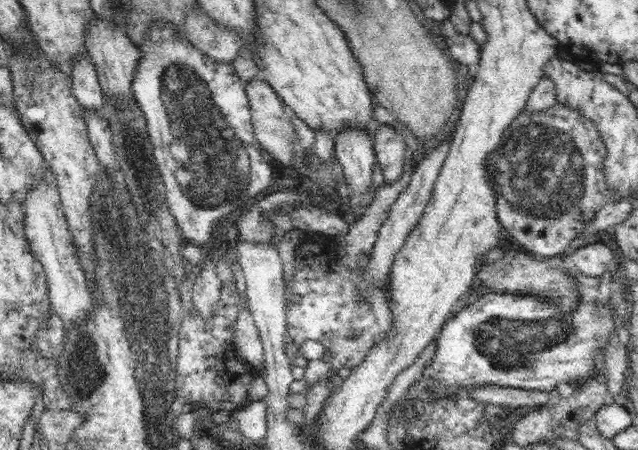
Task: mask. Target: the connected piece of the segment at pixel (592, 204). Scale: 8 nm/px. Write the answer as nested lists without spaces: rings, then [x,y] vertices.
[[[555,102],[545,110],[530,110],[525,106],[483,162],[485,178],[492,185],[499,224],[537,258],[563,254],[614,196],[606,170],[607,153],[601,129],[582,110],[562,102]]]

